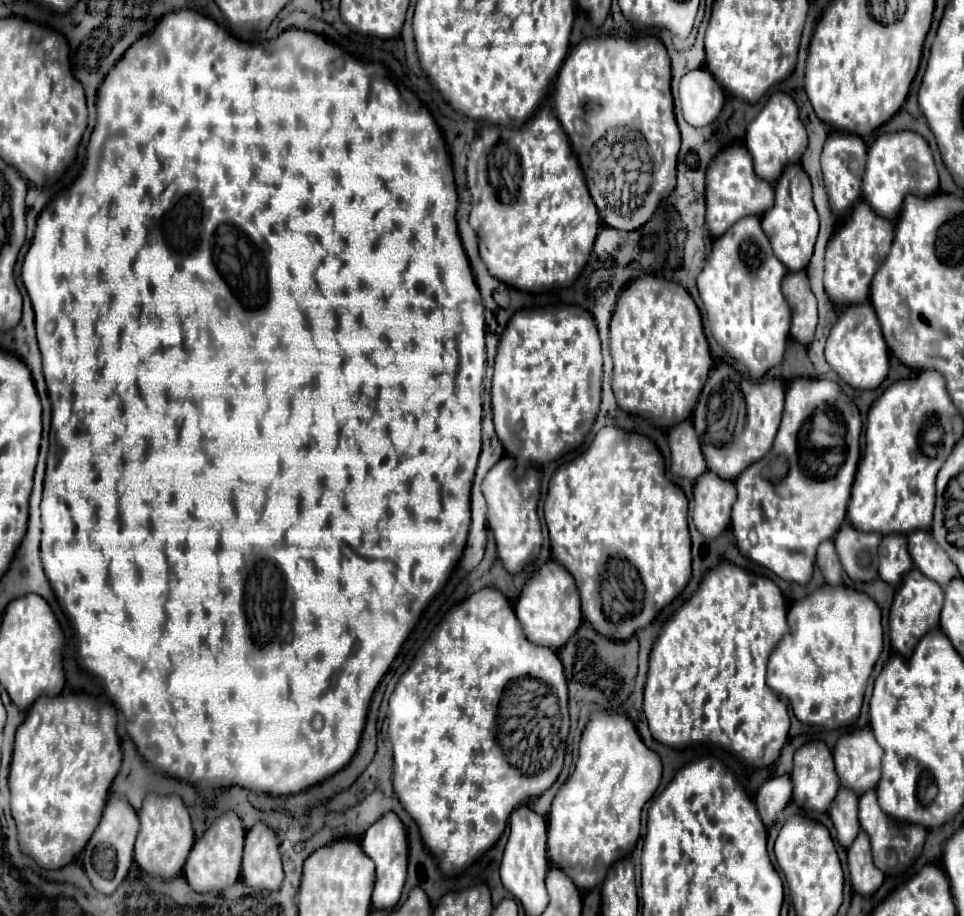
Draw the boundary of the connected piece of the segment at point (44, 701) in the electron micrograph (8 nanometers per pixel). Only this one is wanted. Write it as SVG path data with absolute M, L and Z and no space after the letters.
M61 694L55 698L41 696L27 712L25 722L17 728L9 772L11 816L17 824L21 852L33 858L41 868L57 870L67 866L95 832L109 796L109 786L121 766L121 748L115 724L117 712L111 704L103 704L87 694Z

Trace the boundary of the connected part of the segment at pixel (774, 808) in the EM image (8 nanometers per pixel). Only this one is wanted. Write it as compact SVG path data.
M789 776L771 778L759 788L755 796L755 806L767 828L777 822L779 814L789 804L789 800L791 800L791 778Z

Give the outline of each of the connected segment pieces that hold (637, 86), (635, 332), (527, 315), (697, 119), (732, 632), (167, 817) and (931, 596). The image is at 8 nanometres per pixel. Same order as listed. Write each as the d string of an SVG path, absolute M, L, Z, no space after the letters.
M619 36L581 40L569 52L567 60L559 70L555 86L555 108L557 118L567 132L571 146L577 152L581 168L585 170L589 192L599 208L603 224L627 232L647 224L655 214L659 202L675 188L677 154L681 146L681 134L673 114L671 62L661 40L655 36L643 36L637 40L625 40Z
M645 274L631 282L617 300L613 318L611 318L611 356L613 356L613 392L621 410L649 418L655 428L671 428L687 418L691 418L699 394L707 382L713 358L709 352L707 338L703 334L701 314L695 306L689 292L665 278Z
M559 306L553 310L519 310L513 314L513 318L509 320L505 332L501 334L499 340L499 352L495 358L495 374L493 374L493 388L491 388L491 398L493 398L493 422L495 422L495 430L499 434L499 440L503 442L503 448L507 452L507 456L515 458L515 478L521 478L525 474L527 468L535 468L535 466L543 466L551 460L557 460L559 456L563 456L565 452L577 448L583 444L585 436L589 434L597 412L599 412L599 404L601 404L601 372L603 372L603 356L601 356L601 342L599 342L599 334L597 334L597 326L593 322L593 316L583 310L581 306Z
M703 68L687 72L681 78L679 98L683 106L683 118L695 128L715 122L725 102L723 88Z
M729 562L711 568L691 600L663 624L659 634L661 640L657 638L653 644L653 672L649 664L643 700L653 738L679 750L691 742L711 742L739 754L751 768L771 766L779 758L789 736L787 704L765 684L767 660L789 630L785 614L783 594L769 578L749 574Z
M147 794L143 808L139 812L139 834L135 842L135 862L137 866L157 878L175 878L175 874L183 872L183 864L193 848L195 834L191 828L191 818L189 812L183 804L183 800L175 794L171 796L157 796L157 794Z
M913 568L899 584L891 606L891 614L889 614L889 636L891 636L893 650L903 658L911 658L915 646L919 644L919 638L923 638L923 634L939 626L941 606L943 606L941 586L937 582L931 582L917 568Z

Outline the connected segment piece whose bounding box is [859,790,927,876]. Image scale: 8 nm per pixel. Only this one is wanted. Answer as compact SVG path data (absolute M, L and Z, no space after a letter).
M875 790L865 792L859 798L859 822L861 822L861 830L867 832L869 840L871 840L871 850L873 850L873 862L875 866L879 866L879 870L883 870L883 874L901 874L903 870L907 870L911 866L911 862L921 854L925 838L927 838L927 830L923 826L897 826L889 816L885 816L877 804L877 794Z

